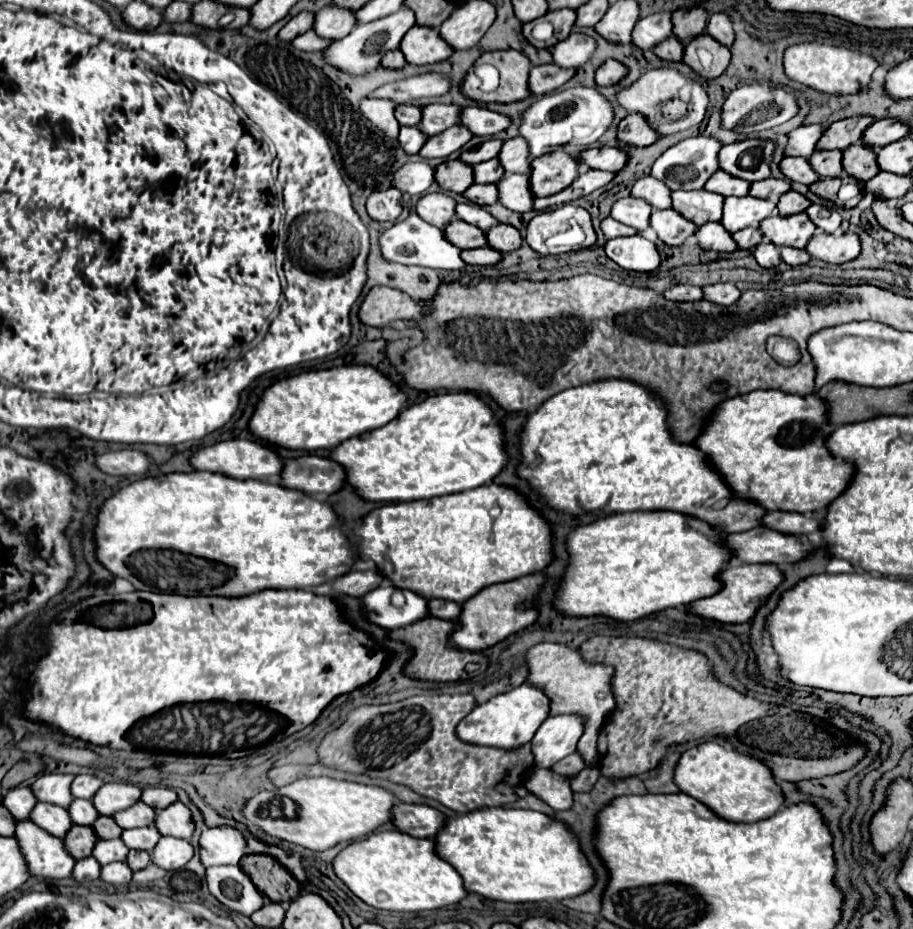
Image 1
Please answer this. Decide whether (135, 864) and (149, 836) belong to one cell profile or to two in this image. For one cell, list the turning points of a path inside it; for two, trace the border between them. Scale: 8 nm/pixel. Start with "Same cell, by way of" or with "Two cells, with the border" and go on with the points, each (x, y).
Two cells, with the border (130, 849), (146, 850), (147, 852), (152, 853)

